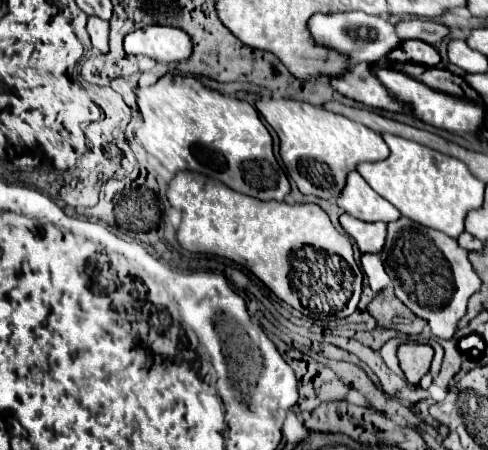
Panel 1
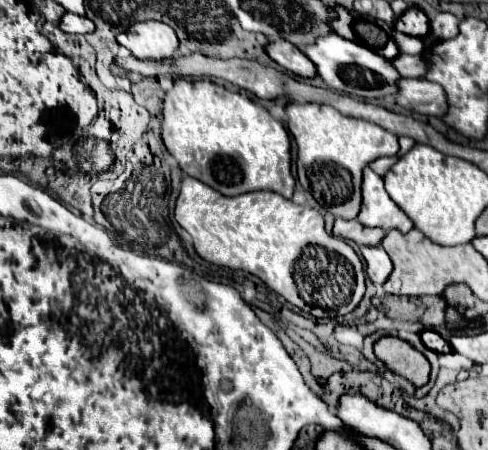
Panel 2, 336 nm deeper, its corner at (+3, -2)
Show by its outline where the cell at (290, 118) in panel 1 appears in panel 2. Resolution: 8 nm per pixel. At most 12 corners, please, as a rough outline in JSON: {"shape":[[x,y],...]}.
{"shape":[[291,102],[301,186],[355,220],[363,168],[397,136],[333,106]]}

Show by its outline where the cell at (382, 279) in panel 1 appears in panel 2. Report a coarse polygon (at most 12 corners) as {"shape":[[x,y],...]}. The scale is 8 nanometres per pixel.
{"shape":[[381,244],[361,246],[367,276],[381,286],[393,270]]}

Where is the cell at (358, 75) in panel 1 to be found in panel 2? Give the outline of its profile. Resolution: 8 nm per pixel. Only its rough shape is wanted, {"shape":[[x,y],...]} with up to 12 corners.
{"shape":[[283,38],[269,42],[265,52],[297,76],[313,78],[313,62]]}

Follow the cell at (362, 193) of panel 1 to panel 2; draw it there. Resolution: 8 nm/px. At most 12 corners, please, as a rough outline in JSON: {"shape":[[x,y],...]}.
{"shape":[[363,170],[359,222],[409,232],[411,218],[389,198],[383,178]]}

